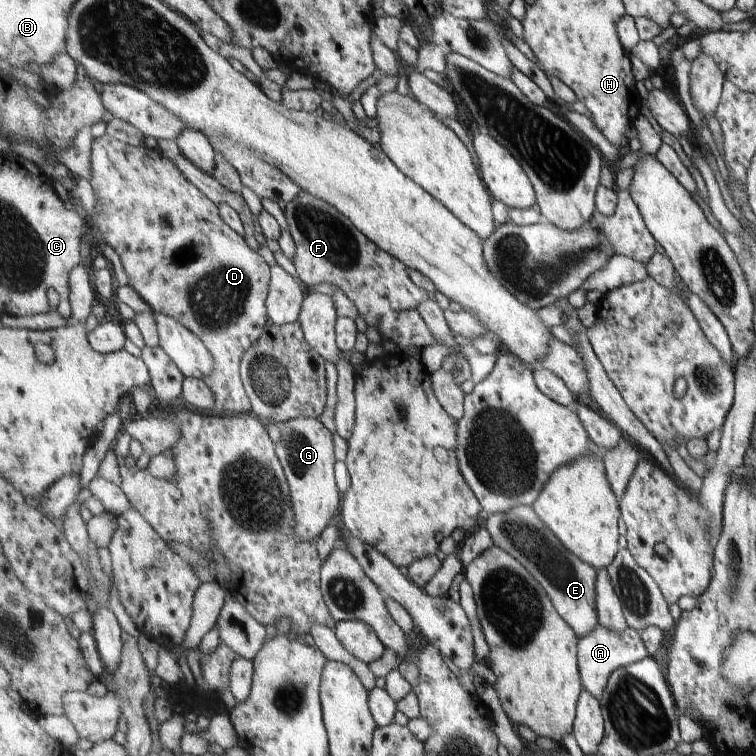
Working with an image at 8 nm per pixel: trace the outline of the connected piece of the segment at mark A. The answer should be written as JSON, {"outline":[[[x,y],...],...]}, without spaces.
{"outline":[[[600,622],[591,633],[580,637],[579,645],[578,663],[584,688],[589,690],[590,693],[593,693],[599,700],[614,670],[625,665],[630,665],[637,660],[643,660],[649,656],[642,633],[633,627],[627,627],[622,631],[614,631],[609,630]]]}

